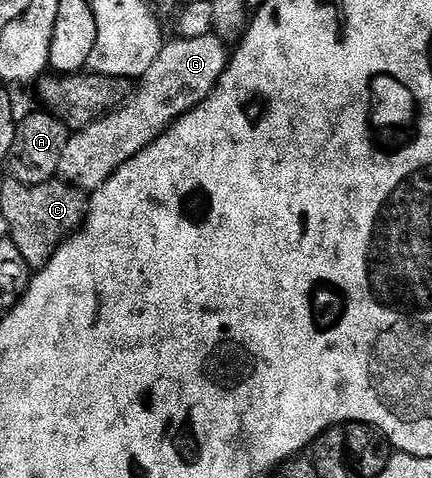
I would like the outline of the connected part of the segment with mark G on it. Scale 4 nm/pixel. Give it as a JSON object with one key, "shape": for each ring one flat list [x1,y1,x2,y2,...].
{"shape":[[215,34,196,38,167,39,156,62,141,76,134,89,134,95,117,110,104,118,92,122,83,132,75,132,70,137,64,154,60,157,58,176,69,184,74,184,87,194,93,194,124,162,136,158,156,138,163,136,184,114,188,114,220,82,231,53,226,52,227,41]]}

